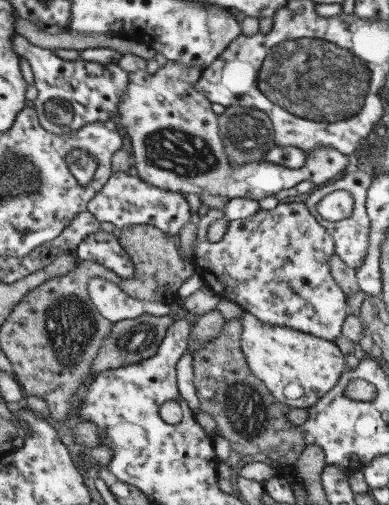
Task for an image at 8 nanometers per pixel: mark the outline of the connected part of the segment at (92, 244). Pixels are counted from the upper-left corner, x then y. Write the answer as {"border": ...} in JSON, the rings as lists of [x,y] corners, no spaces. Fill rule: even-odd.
{"border":[[[107,229],[105,233],[95,233],[91,237],[85,237],[75,255],[81,261],[95,261],[107,269],[111,269],[121,279],[131,279],[135,273],[135,267],[125,253],[125,249],[119,245],[119,241],[113,237],[113,233]]]}

